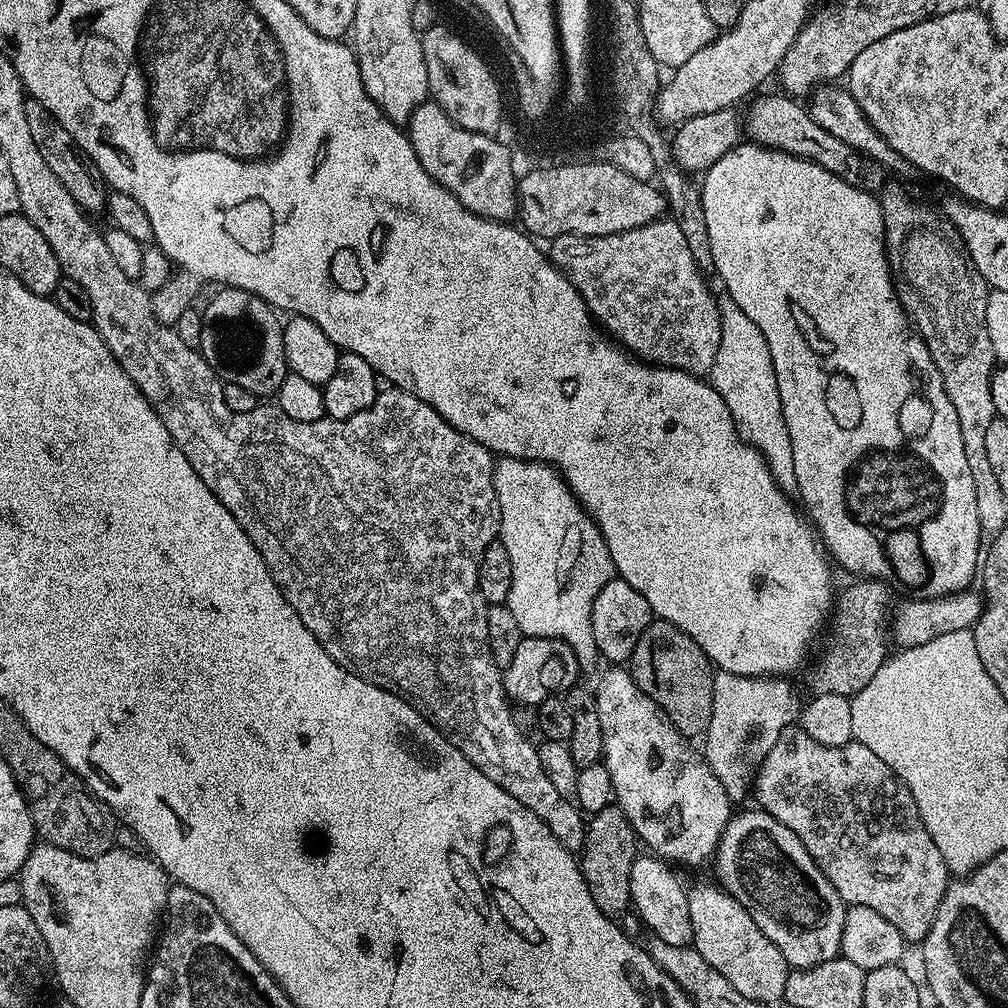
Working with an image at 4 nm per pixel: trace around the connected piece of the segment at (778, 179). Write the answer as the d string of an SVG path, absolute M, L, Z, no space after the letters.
M740 142L722 158L718 158L707 171L703 173L702 187L700 188L700 197L702 198L702 210L706 214L706 230L710 234L710 254L714 258L715 275L720 275L720 280L724 283L723 291L731 300L738 302L742 306L742 311L748 315L758 330L766 338L766 346L770 346L770 358L774 362L774 378L778 382L778 394L782 402L782 418L786 422L786 430L790 434L790 446L794 454L794 478L796 479L796 492L798 493L799 503L806 513L807 519L814 525L829 557L837 565L841 564L848 572L864 572L865 577L874 580L883 580L889 586L897 584L900 588L905 588L905 593L911 594L916 598L927 598L930 596L950 596L954 592L963 592L969 587L968 584L972 579L977 579L978 565L982 560L982 548L980 552L980 536L982 529L978 522L978 506L974 495L974 478L970 475L970 466L966 463L966 446L962 446L962 429L958 427L958 414L954 414L954 402L944 389L942 374L938 366L934 366L934 358L930 358L930 350L926 342L917 334L909 316L904 312L900 300L896 296L896 282L892 278L892 268L888 264L888 252L884 249L884 212L880 208L880 201L875 195L861 188L850 186L850 182L842 182L830 170L818 166L813 160L803 160L797 156L792 156L788 152L779 152L777 148L764 148L761 144L751 142Z

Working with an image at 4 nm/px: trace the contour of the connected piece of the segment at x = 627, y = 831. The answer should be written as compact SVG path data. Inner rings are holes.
M618 806L598 810L587 821L584 847L579 857L580 872L586 878L586 886L594 898L594 906L598 906L602 914L606 914L614 921L619 921L620 916L626 915L632 908L630 866L635 862L637 855L636 831L630 826L626 814Z

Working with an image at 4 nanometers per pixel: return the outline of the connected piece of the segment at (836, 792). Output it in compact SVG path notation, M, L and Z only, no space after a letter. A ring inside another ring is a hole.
M799 726L787 728L778 738L778 742L774 742L774 746L770 746L770 750L762 756L758 767L755 769L754 800L755 796L757 802L760 803L757 805L763 811L771 814L778 822L782 822L782 826L786 826L786 830L794 830L794 834L798 834L802 846L806 846L810 858L814 858L814 862L820 867L825 878L831 882L834 890L838 890L838 894L844 899L845 905L866 906L870 910L875 910L877 914L882 914L882 918L886 918L886 922L898 926L898 930L903 934L905 941L923 941L924 935L928 933L934 922L934 914L942 902L944 892L949 886L950 873L946 862L942 858L942 850L938 850L938 846L934 846L934 838L930 838L926 826L920 821L918 806L914 802L910 790L893 774L890 766L886 766L886 762L882 762L882 758L878 758L878 754L874 754L874 750L870 750L870 746L862 746L855 742L826 746L814 741Z

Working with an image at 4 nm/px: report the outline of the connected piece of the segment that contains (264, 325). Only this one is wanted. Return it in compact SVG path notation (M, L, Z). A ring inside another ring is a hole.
M221 287L220 292L205 308L202 308L202 338L199 353L204 361L216 371L221 381L242 386L242 390L250 390L258 398L275 397L290 371L284 353L284 330L277 309L258 298L253 292L241 288Z

